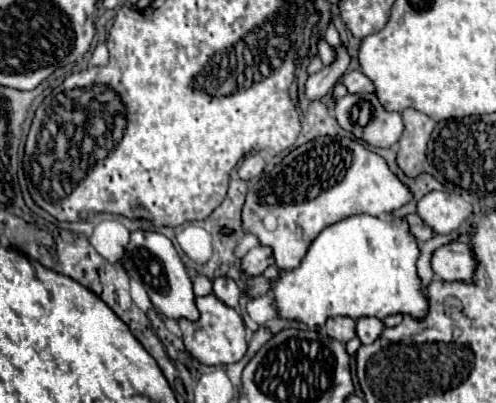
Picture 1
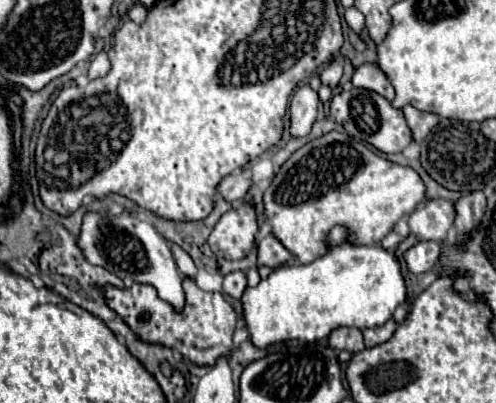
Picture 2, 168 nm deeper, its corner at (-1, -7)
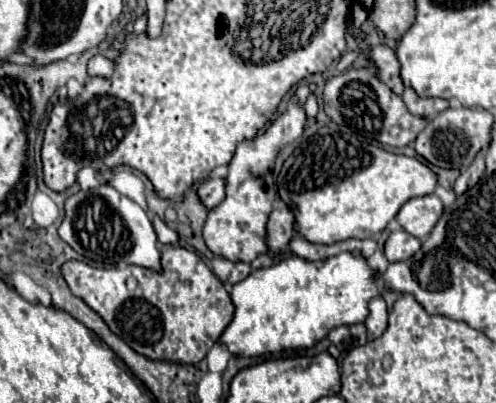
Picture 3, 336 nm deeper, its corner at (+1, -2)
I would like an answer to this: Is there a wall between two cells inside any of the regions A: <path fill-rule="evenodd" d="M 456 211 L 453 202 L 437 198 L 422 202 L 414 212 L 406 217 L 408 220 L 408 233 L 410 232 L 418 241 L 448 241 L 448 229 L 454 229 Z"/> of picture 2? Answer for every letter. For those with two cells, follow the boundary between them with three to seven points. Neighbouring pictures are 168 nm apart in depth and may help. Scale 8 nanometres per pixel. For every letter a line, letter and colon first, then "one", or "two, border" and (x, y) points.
A: one

